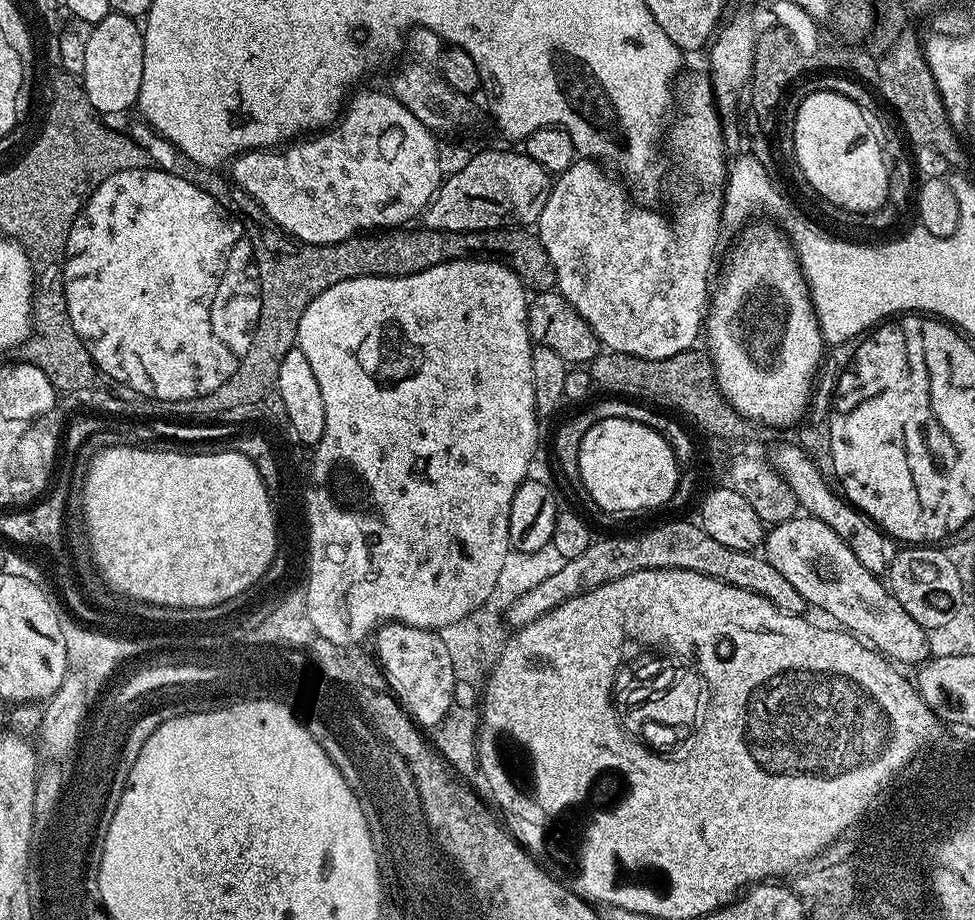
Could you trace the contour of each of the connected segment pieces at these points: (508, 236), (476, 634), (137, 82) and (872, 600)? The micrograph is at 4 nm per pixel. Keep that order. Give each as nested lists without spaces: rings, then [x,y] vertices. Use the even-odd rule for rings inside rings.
[[[202,167],[191,173],[199,188],[208,189],[212,196],[223,201],[228,207],[228,215],[244,225],[244,233],[252,244],[252,254],[258,265],[260,317],[252,332],[250,350],[246,350],[241,358],[238,370],[234,370],[234,374],[222,382],[218,390],[188,404],[188,412],[192,412],[192,408],[196,408],[196,412],[220,412],[220,408],[248,404],[248,400],[256,400],[256,396],[267,396],[273,391],[282,358],[296,347],[298,322],[302,322],[306,306],[338,282],[359,276],[409,276],[451,260],[491,254],[519,278],[525,289],[537,293],[556,288],[556,271],[554,262],[550,262],[550,254],[546,254],[539,235],[532,233],[531,236],[528,233],[531,231],[523,227],[495,228],[489,232],[443,232],[423,226],[401,226],[375,234],[357,234],[337,244],[307,244],[280,229],[257,200],[235,187],[231,179],[224,177],[223,180],[220,174],[217,169]]]
[[[552,543],[542,547],[540,551],[522,552],[509,550],[501,565],[490,598],[481,608],[476,608],[458,622],[441,629],[440,637],[449,651],[451,665],[454,666],[456,681],[479,687],[486,679],[507,641],[508,630],[504,619],[508,608],[515,598],[538,586],[544,579],[561,571],[568,560],[563,557]]]
[[[111,11],[106,18],[102,18],[102,22],[93,24],[90,43],[86,45],[86,70],[82,77],[82,87],[90,106],[97,114],[108,117],[115,112],[137,107],[142,86],[143,61],[144,33],[133,17]]]
[[[800,514],[785,524],[771,525],[762,552],[774,569],[802,594],[808,606],[825,608],[841,629],[863,638],[877,652],[901,665],[919,666],[929,659],[926,643],[912,644],[918,634],[914,618],[903,609],[898,598],[892,596],[889,585],[881,577],[870,574],[870,570],[854,558],[854,550],[850,550],[826,522]]]

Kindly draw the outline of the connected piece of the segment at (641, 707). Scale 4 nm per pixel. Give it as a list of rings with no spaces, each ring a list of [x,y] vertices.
[[[691,667],[688,668],[664,668],[629,694],[626,728],[633,737],[653,749],[664,750],[664,747],[674,747],[688,731],[691,733],[697,727],[702,712],[702,680]]]

